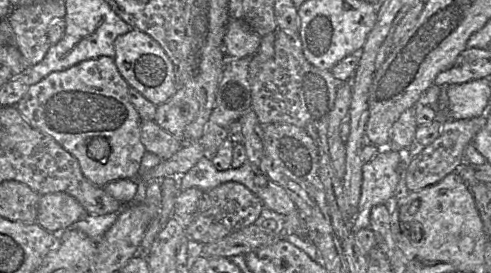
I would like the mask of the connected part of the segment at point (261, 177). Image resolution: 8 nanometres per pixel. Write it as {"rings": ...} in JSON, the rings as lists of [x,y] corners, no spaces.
{"rings":[[[257,172],[254,177],[254,192],[265,208],[275,213],[288,215],[296,206],[286,191],[278,184],[271,181],[266,175]]]}

